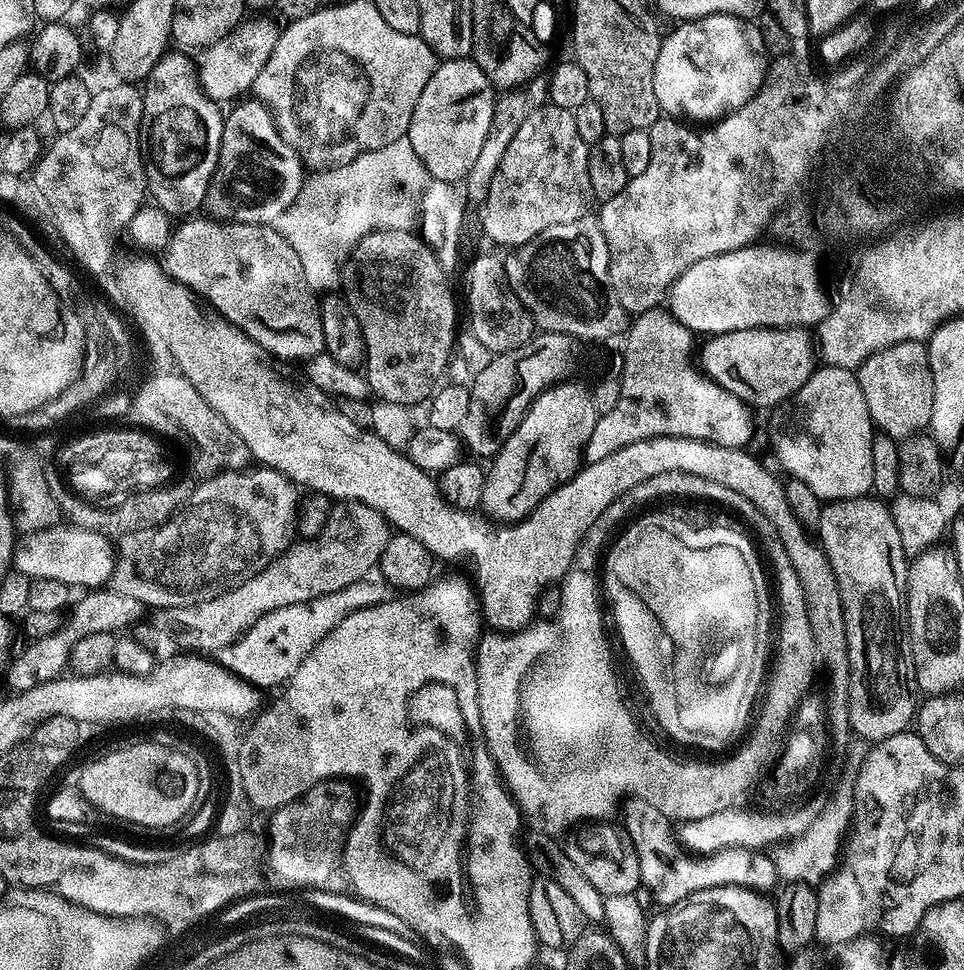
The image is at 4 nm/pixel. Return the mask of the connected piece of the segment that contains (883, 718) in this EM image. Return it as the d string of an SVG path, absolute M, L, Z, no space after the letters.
M871 495L825 503L820 510L818 534L820 549L828 559L840 595L838 616L844 619L842 648L848 651L851 731L867 742L907 732L913 727L918 700L912 697L910 672L896 645L896 620L892 617L896 568L892 565L892 551L899 549L900 539L889 505Z

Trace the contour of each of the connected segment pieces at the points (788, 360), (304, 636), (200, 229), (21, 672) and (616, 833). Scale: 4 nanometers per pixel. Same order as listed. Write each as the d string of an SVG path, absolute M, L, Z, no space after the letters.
M751 328L713 335L704 348L703 371L753 409L775 409L810 379L818 364L814 340L802 328Z
M365 578L346 586L342 590L334 590L334 594L322 594L322 598L310 598L310 602L294 602L294 606L282 606L282 610L270 610L254 626L250 626L223 653L222 663L236 676L240 676L254 687L267 690L277 684L283 685L298 666L350 614L363 608L378 606L386 602L392 590L379 578Z
M188 218L183 221L184 224L173 231L167 245L166 251L163 253L163 265L169 275L175 277L180 284L186 285L191 292L196 293L197 297L211 311L221 315L225 320L229 320L238 330L242 330L248 335L259 348L263 348L269 357L280 360L300 360L306 362L310 357L317 356L318 353L324 351L324 335L322 334L322 318L320 317L320 300L317 293L306 282L306 273L302 270L302 261L298 259L298 254L294 251L290 244L282 238L282 234L278 234L275 227L266 224L233 224L231 222L219 222L211 218L203 218L204 220L196 220L200 218Z
M106 590L85 591L81 595L84 597L81 600L79 597L71 605L66 619L61 623L57 632L50 634L50 638L31 641L27 645L29 648L20 657L17 655L9 663L6 669L6 675L8 675L9 689L12 692L30 690L30 686L38 686L47 680L57 679L65 671L66 661L70 650L74 648L74 642L78 642L82 638L90 638L90 634L102 634L103 632L120 634L125 630L131 629L128 628L131 624L139 622L142 605L137 600L129 596L122 596L116 590L112 590L112 592L102 591Z
M592 822L587 828L588 832L572 830L567 833L568 841L563 841L562 847L570 861L578 866L583 877L594 886L601 897L635 893L641 887L640 867L634 842L630 842L630 834L617 825L616 829L612 822Z

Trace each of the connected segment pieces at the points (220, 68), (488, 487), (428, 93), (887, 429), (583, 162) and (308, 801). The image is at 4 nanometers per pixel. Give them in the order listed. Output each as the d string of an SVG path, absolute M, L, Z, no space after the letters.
M260 14L255 18L245 19L233 32L226 34L226 38L218 38L218 42L214 42L199 53L200 85L212 100L236 102L243 97L240 95L244 91L247 93L251 89L262 66L266 66L266 58L270 58L270 50L274 50L282 31L281 25L276 25L274 21L267 20L268 18L267 15Z
M561 382L539 392L534 403L528 408L528 413L522 418L522 422L518 422L514 432L505 437L503 444L491 457L492 465L487 465L486 468L480 503L485 517L493 516L488 518L493 521L500 520L496 522L504 526L511 526L517 520L525 520L555 488L562 486L580 471L584 447L586 442L590 442L590 434L594 434L598 413L594 410L591 391L587 387L579 388L576 384L568 383Z
M471 58L437 63L426 90L422 90L422 98L418 98L418 106L414 106L407 134L414 154L434 179L460 182L468 175L490 131L495 105L491 83Z
M921 341L898 342L870 354L870 358L860 364L856 381L862 386L862 398L866 398L872 423L883 435L899 442L928 428L932 409L932 375L928 350Z
M550 103L534 110L534 114L522 122L498 170L494 170L494 182L490 182L488 196L478 210L483 235L489 236L496 244L505 244L505 249L511 250L530 242L542 234L542 230L550 230L550 226L562 226L562 222L574 222L589 215L588 203L594 200L588 173L589 151L590 145L582 142L575 129L574 114L570 110L562 110Z
M333 778L330 780L320 780L314 786L310 786L304 793L299 796L296 800L292 800L288 804L282 805L280 808L275 809L271 813L272 821L268 824L268 832L267 835L270 837L270 845L268 848L268 853L266 857L266 864L273 868L274 871L277 872L278 875L281 876L282 879L285 880L285 885L288 886L316 886L319 885L320 879L323 878L324 875L327 874L328 871L331 870L332 867L337 867L338 861L341 859L343 850L344 850L344 842L346 839L346 833L349 828L352 827L353 824L356 822L356 817L358 815L358 796L356 800L356 792L354 789L351 788L349 781L344 778Z

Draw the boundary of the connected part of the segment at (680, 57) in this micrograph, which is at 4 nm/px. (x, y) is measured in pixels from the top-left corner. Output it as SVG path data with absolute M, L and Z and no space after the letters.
M704 16L701 20L677 23L676 29L661 39L658 58L654 62L654 98L658 98L661 113L689 121L715 122L730 112L730 106L737 109L754 98L764 81L766 60L761 49L752 45L744 24L743 19L734 16Z

